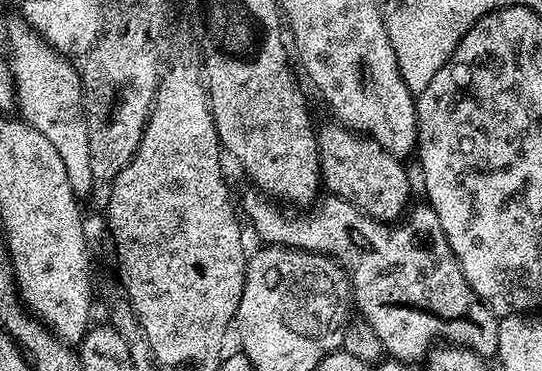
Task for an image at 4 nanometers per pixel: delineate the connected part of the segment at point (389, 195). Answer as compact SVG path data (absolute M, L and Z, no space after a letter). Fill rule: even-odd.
M331 122L318 132L320 142L320 176L325 189L341 196L370 218L396 222L407 213L412 184L408 172L397 157L391 156L372 137L354 132L339 122Z

